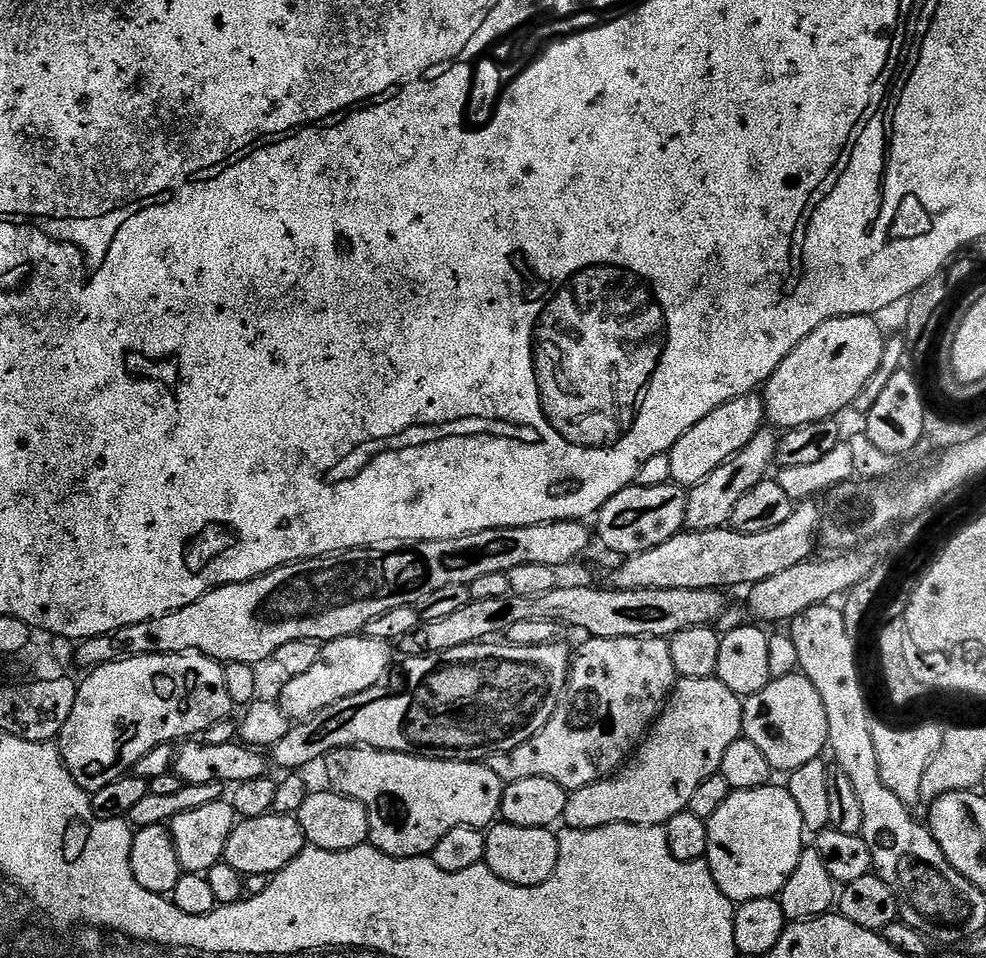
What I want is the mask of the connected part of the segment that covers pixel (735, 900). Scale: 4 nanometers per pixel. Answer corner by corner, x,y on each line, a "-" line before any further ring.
765,786
763,788
755,788
754,790
742,790
741,792
731,792
726,798
726,802
722,802
722,807
717,810
710,819
708,819
708,869
714,874
714,882
718,882
718,890
722,890
722,894
726,894
726,898
730,898
732,903
739,906
757,900
758,898
766,898
767,896
776,898
786,886
786,882
790,878
790,874
794,874
794,866
798,866
798,858
803,854
806,841
806,829
802,822
802,813
799,812
798,806
794,802
794,798
790,798
787,787
772,788
773,786

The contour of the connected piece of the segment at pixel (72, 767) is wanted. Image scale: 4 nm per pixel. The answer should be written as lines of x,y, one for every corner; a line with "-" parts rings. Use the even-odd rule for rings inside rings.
173,654
170,656
139,656
126,658
113,664
97,664
76,686
74,710
66,718
58,737
60,757
66,770
78,786
91,794
102,786
127,776
135,769
142,754
173,742
184,742
199,737
214,722
222,722
233,715
234,705
226,691
224,664
199,654

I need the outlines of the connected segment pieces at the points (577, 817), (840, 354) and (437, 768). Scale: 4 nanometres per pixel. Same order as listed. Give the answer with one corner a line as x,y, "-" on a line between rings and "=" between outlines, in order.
715,678
677,679
676,686
673,688
667,704
664,705
663,712
657,716
656,723
649,728
647,736
644,737
640,747
632,753
627,763
619,770
613,772
612,775
604,777
603,780
594,782
585,788
569,791
563,823
570,828
601,828
607,824
659,824
661,826
667,824
670,818
674,818
674,814
688,811
688,803
690,802
690,798
694,798
694,790
698,790
698,786
702,786
702,782
706,782
706,778
719,773
722,766
722,754
726,754
726,750
730,747
730,742
741,739
743,731
744,700
736,696
734,690
730,690
730,686
726,686
=
843,316
837,320
831,320
826,322
822,326
818,326
818,330
814,330
809,336
807,336
803,342
801,342
796,349
789,354
788,357
778,366
778,370
772,377
768,379
767,384
762,388
762,399
764,401
764,411
767,419
771,421
777,429
789,430
795,428
806,427
808,424
818,423
820,420
831,420
840,412
844,407
855,405
858,394
862,394
862,390
866,386
866,382
870,382
870,378
874,378
874,374
880,369
880,363
882,362
882,354
884,353
884,342
886,339
885,333
880,333
880,328
875,324
875,319
872,316
=
361,746
328,753
327,764
327,787
366,806
370,843
394,858
428,856
454,826
484,830
500,816
505,783
484,762
434,760

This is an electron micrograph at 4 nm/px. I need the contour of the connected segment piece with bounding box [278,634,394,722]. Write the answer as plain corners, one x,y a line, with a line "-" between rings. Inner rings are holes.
363,634
327,641
321,647
318,662
314,662
312,669
306,670
306,674
298,674
283,681
284,689
278,695
281,710
289,720
299,722
308,719
315,712
334,706
342,698
370,690
370,686
384,679
393,667
392,648
389,641
375,640

